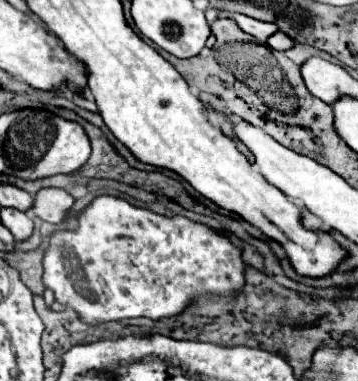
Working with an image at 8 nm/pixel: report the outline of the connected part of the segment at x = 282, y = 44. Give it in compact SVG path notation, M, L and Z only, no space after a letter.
M283 32L271 34L271 38L267 40L267 44L269 44L273 50L289 50L289 48L293 46L293 42L289 40L289 36L285 36Z

